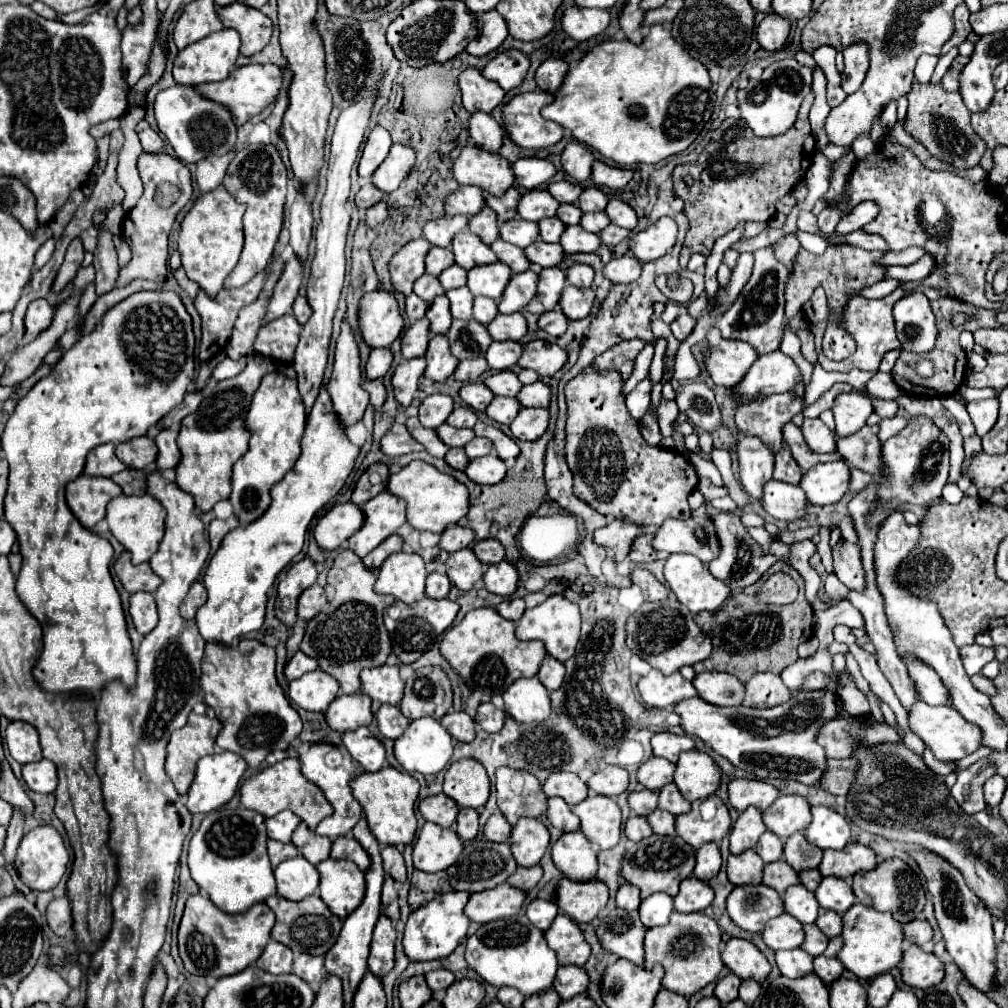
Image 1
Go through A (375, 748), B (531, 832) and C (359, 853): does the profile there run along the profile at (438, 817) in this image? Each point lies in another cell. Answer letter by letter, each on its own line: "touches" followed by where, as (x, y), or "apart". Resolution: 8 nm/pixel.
A: apart
B: apart
C: apart

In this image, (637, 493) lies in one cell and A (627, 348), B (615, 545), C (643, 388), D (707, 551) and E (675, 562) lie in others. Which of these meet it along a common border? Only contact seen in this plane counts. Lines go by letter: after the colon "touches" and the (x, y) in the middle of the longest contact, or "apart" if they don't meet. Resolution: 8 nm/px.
A: touches (609, 369)
B: touches (627, 521)
C: touches (628, 409)
D: touches (675, 518)
E: apart

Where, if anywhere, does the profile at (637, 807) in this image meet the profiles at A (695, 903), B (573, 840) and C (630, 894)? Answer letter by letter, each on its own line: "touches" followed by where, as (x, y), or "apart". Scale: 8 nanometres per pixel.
A: apart
B: apart
C: apart

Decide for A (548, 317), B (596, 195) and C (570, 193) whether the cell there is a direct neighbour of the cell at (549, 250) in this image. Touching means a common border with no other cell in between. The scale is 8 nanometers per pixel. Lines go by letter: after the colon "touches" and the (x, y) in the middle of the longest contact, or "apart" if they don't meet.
A: apart
B: apart
C: apart

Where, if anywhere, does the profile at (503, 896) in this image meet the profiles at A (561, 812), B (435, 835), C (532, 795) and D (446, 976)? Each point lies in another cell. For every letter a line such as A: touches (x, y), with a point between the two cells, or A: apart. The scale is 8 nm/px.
A: apart
B: apart
C: apart
D: apart

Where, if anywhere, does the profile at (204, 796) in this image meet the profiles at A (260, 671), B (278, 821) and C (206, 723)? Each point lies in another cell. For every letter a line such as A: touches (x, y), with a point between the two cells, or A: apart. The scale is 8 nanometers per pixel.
A: touches (235, 753)
B: apart
C: touches (195, 768)

